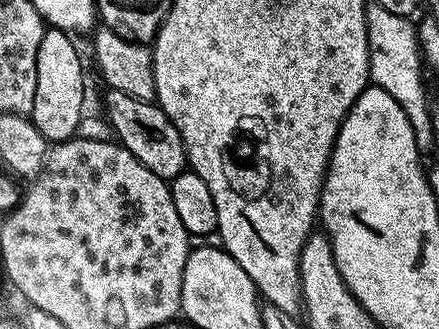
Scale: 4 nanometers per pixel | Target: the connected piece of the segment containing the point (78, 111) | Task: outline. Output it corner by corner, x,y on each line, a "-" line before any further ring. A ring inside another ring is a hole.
47,29
41,37
41,49
37,49
37,93
29,118
51,145
72,138
84,117
83,63
71,39
68,32

